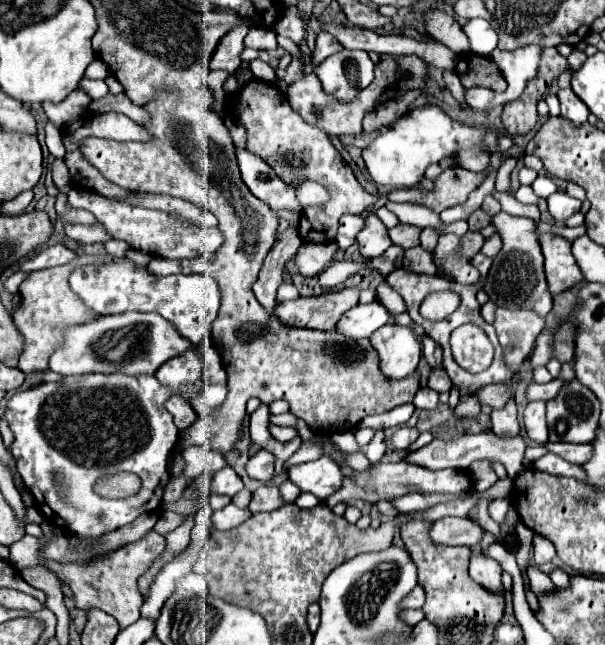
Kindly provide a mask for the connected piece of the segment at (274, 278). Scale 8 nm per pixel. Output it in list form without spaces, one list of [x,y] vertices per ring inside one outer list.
[[[298,225],[288,227],[276,237],[276,243],[264,259],[264,265],[254,283],[254,295],[268,313],[272,313],[276,307],[276,291],[282,285],[282,273],[286,269],[286,263],[296,255],[296,249],[300,245],[302,237],[298,233]]]

